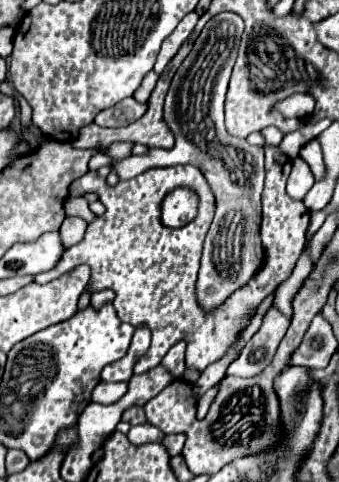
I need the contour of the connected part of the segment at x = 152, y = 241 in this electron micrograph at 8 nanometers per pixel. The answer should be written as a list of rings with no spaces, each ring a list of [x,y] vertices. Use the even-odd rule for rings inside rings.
[[[269,146],[269,152],[265,152],[266,176],[262,192],[260,233],[264,247],[264,267],[256,271],[246,287],[240,287],[236,293],[232,293],[228,303],[220,305],[220,311],[204,311],[196,301],[202,243],[212,223],[216,203],[208,181],[198,171],[198,167],[192,165],[148,169],[128,181],[118,181],[116,185],[108,185],[106,179],[96,171],[88,171],[84,177],[74,181],[70,185],[70,195],[96,193],[98,201],[106,207],[106,213],[92,219],[84,239],[66,249],[64,257],[52,271],[36,275],[36,283],[48,283],[86,263],[92,271],[86,289],[90,293],[112,289],[116,293],[113,306],[118,319],[132,327],[146,325],[152,333],[150,351],[146,351],[136,361],[134,373],[146,373],[148,369],[156,367],[176,341],[182,339],[188,343],[188,367],[204,371],[204,367],[224,357],[224,353],[236,343],[238,333],[242,331],[242,319],[248,319],[250,313],[262,303],[262,299],[290,275],[296,259],[304,249],[304,235],[308,229],[310,213],[302,201],[294,201],[286,192],[292,163],[292,159],[282,155],[276,147]],[[176,187],[196,189],[200,197],[198,217],[182,229],[170,229],[160,223],[161,202]]]

